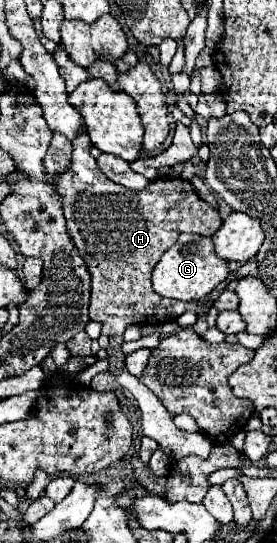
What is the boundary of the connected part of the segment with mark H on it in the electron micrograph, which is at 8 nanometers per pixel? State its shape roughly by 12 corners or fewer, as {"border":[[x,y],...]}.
{"border":[[83,133],[55,177],[91,273],[103,335],[161,325],[197,301],[157,295],[151,271],[219,211],[183,177],[141,191],[99,171]]}

